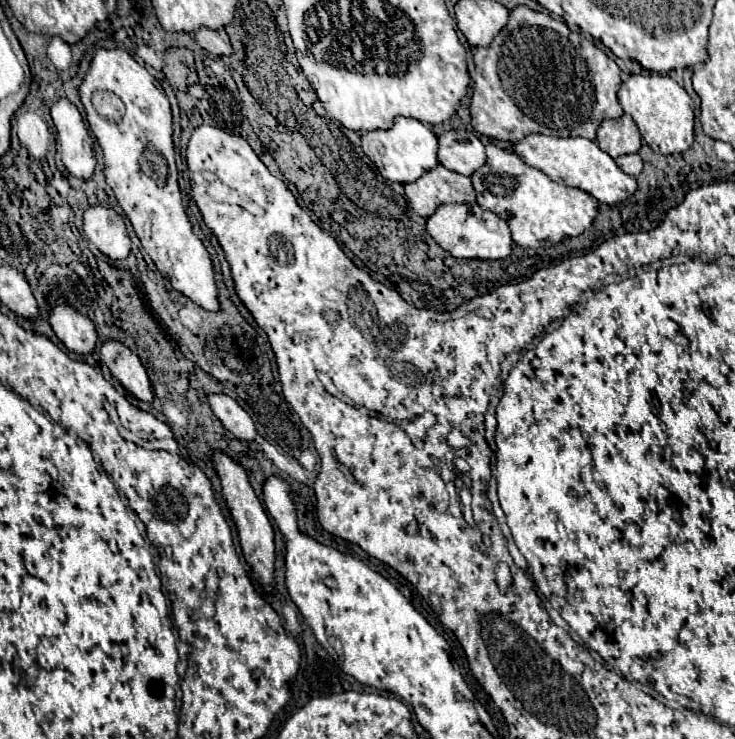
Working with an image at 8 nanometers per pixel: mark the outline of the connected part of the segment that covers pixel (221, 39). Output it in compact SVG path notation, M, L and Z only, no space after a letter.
M203 27L203 29L199 29L199 31L193 35L193 39L195 39L203 49L207 49L207 51L213 53L213 55L231 55L231 53L233 53L233 47L231 47L229 37L227 37L227 33L225 33L223 27L221 27L221 29L215 29L215 31Z

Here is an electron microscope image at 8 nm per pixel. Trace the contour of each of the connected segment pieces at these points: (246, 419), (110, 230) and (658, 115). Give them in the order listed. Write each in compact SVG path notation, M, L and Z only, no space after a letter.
M211 395L209 403L211 403L211 409L217 415L217 419L237 439L253 441L257 437L257 429L255 429L253 419L247 415L247 411L235 399L231 399L227 395Z
M89 207L85 211L83 231L87 239L111 259L125 259L131 251L131 239L127 235L125 221L109 207Z
M649 73L649 75L629 75L619 93L621 109L633 117L639 127L641 137L655 153L681 153L693 143L693 99L689 93L673 81L669 75Z

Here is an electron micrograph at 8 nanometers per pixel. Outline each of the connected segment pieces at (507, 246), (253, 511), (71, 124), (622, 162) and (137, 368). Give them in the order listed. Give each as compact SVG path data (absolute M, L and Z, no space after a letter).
M445 203L427 219L427 233L453 257L467 259L505 259L511 253L511 233L503 219L481 209L477 203Z
M215 449L215 451L211 451L211 465L213 465L213 469L217 471L217 475L221 479L221 493L223 493L223 499L225 499L229 511L231 511L233 523L237 527L243 557L251 565L251 569L257 575L259 583L263 585L263 589L271 591L271 585L273 585L273 561L275 561L275 543L273 543L271 521L269 521L267 513L263 511L261 501L257 499L253 487L249 485L247 471L237 461L233 461L227 453Z
M61 97L51 105L51 117L57 129L57 141L61 145L61 159L73 177L89 179L95 169L93 139L87 133L77 107Z
M639 153L621 155L621 157L615 159L615 163L617 163L619 169L623 169L627 175L633 175L633 177L637 177L641 173L641 169L643 169L643 161L641 161Z
M109 339L109 341L99 341L97 343L97 353L101 361L109 367L115 379L137 399L141 401L151 401L153 399L153 389L147 377L145 367L141 365L139 357L121 341Z

